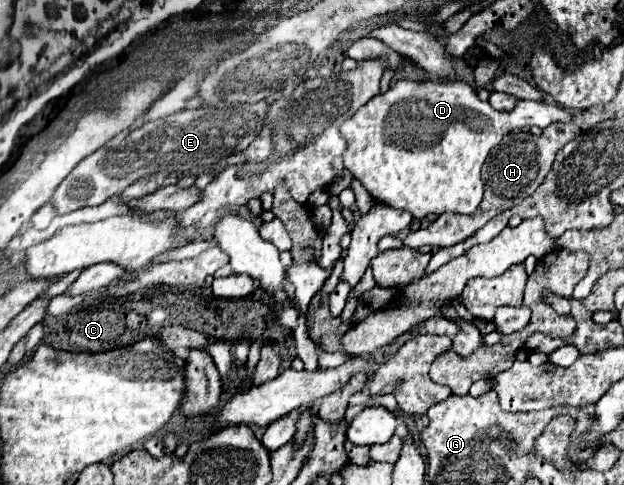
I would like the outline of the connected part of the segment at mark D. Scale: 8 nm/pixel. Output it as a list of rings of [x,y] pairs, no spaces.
[[[400,78],[396,80],[388,92],[374,96],[368,104],[364,104],[350,120],[342,124],[342,134],[348,142],[344,154],[344,166],[350,174],[362,182],[372,198],[390,208],[408,210],[414,218],[424,218],[428,214],[474,214],[478,204],[482,202],[484,182],[480,178],[482,164],[492,146],[498,146],[500,140],[512,128],[524,126],[540,126],[546,128],[554,122],[572,122],[574,114],[562,106],[542,104],[532,100],[520,100],[518,108],[510,112],[498,112],[488,102],[482,102],[476,90],[460,80],[430,80],[416,82]]]

